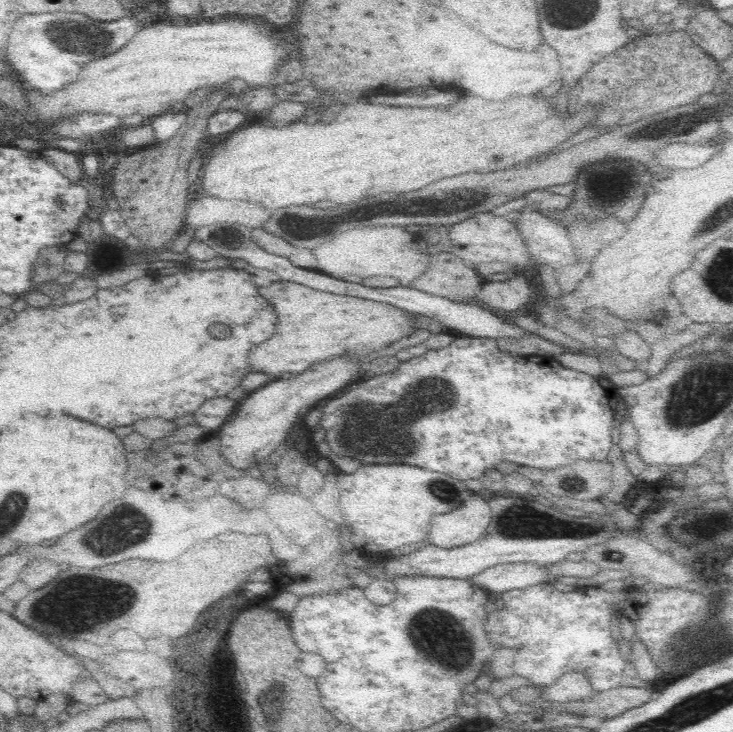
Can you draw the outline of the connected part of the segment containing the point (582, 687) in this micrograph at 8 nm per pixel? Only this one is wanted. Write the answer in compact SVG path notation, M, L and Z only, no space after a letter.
M580 672L563 674L551 687L543 687L545 700L570 702L594 697L588 678Z

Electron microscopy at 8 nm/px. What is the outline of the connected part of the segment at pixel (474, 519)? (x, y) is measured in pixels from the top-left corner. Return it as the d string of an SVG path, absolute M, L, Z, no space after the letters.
M470 496L451 512L434 515L430 522L430 542L440 548L470 544L486 532L490 508L480 496Z

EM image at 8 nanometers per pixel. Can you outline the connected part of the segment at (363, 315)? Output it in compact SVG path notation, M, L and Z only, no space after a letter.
M272 282L266 288L258 288L258 294L274 306L278 316L278 330L274 336L270 336L270 340L250 350L248 364L256 372L274 376L286 370L300 374L312 364L340 356L344 352L364 356L420 329L413 322L415 318L410 318L412 312L398 310L390 304L374 300L312 290L294 282Z

